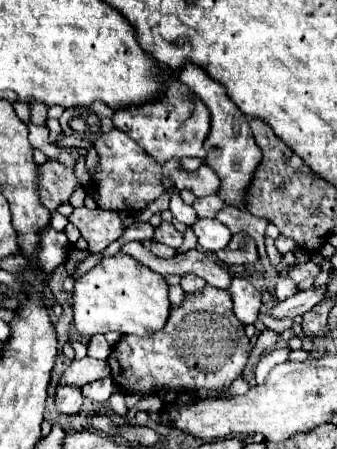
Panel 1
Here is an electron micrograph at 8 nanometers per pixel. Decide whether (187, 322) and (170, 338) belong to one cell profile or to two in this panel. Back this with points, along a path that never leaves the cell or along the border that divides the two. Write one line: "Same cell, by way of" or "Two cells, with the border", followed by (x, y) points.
Same cell, by way of (178, 328)

